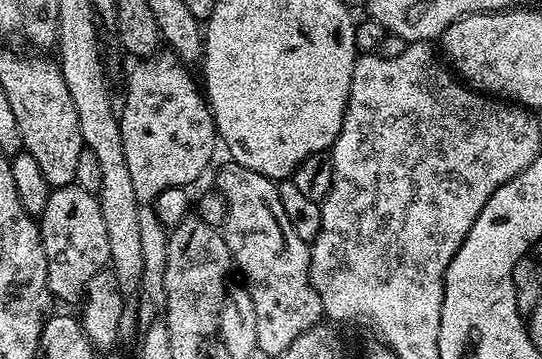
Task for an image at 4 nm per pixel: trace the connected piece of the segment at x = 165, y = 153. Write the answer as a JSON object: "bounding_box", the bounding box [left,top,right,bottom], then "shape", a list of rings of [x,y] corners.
{"bounding_box":[118,51,218,298],"shape":[[[157,51],[151,57],[145,57],[137,60],[136,65],[128,73],[128,82],[124,85],[124,106],[119,106],[118,116],[120,118],[120,130],[122,131],[122,151],[126,151],[126,167],[130,167],[130,180],[134,183],[134,195],[138,199],[140,206],[138,207],[138,228],[142,239],[142,263],[144,270],[142,271],[142,279],[140,280],[140,293],[143,296],[163,298],[164,295],[164,272],[166,271],[166,247],[168,246],[169,230],[156,218],[156,211],[152,204],[156,201],[158,195],[167,189],[182,189],[191,186],[191,181],[196,181],[204,173],[204,168],[212,161],[212,152],[215,151],[216,145],[218,149],[218,138],[216,135],[216,124],[212,121],[212,111],[208,107],[205,94],[202,92],[201,86],[192,78],[193,70],[184,62],[179,61],[176,54],[171,51]]]}

